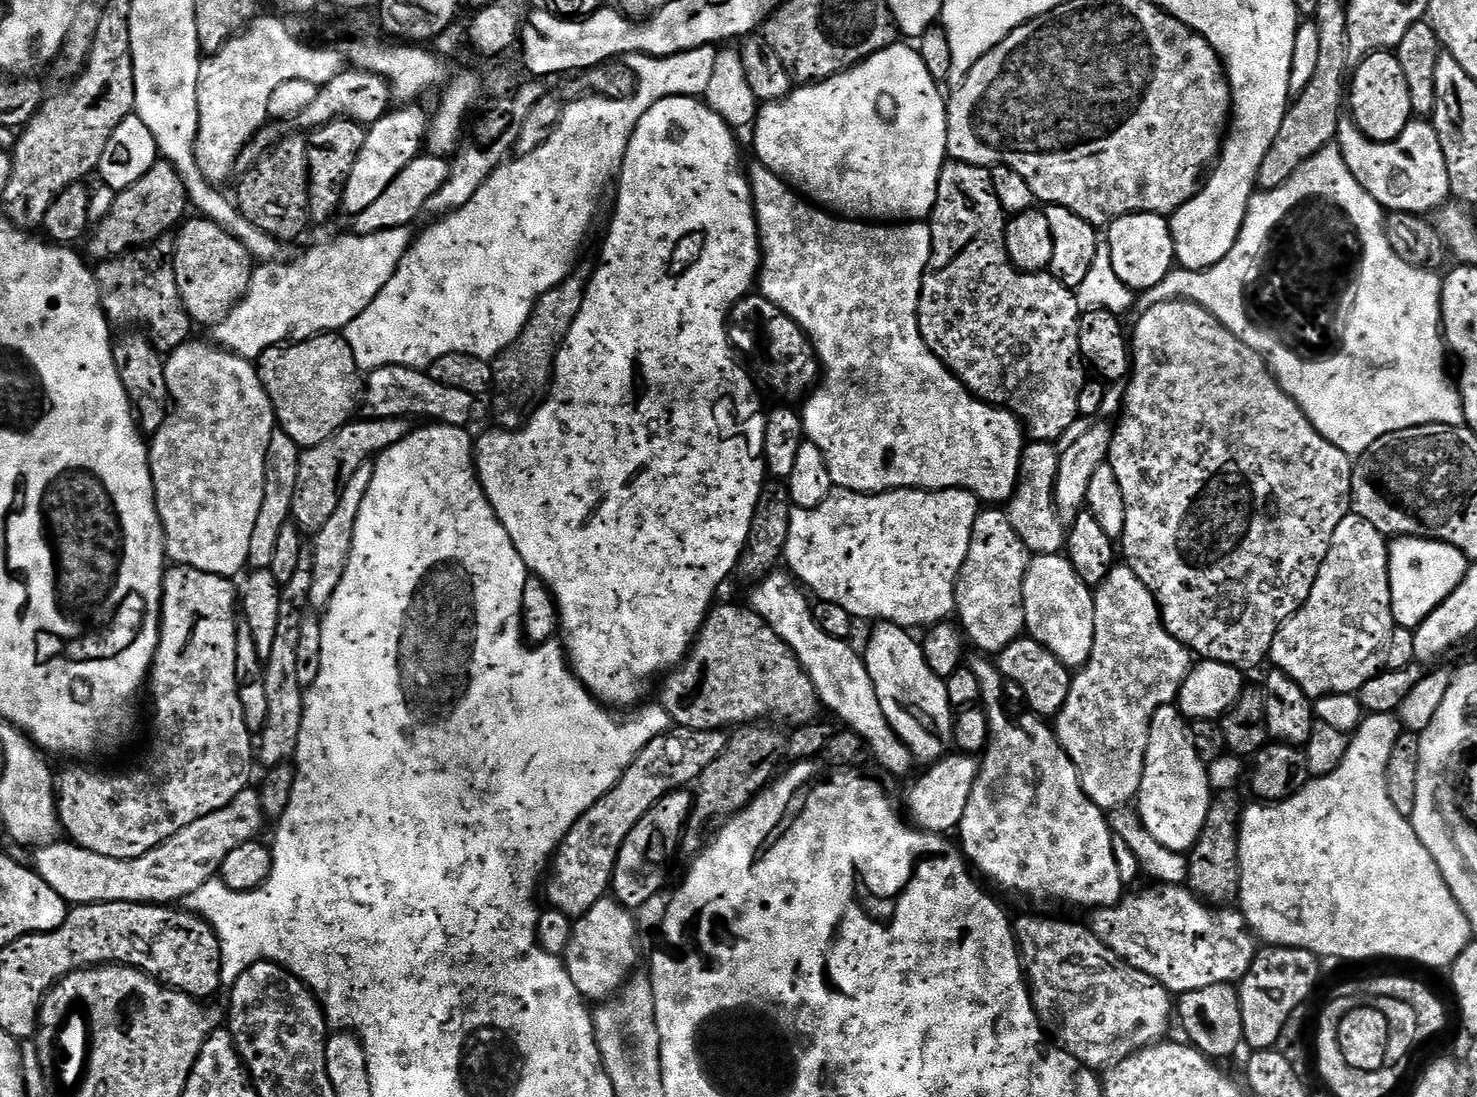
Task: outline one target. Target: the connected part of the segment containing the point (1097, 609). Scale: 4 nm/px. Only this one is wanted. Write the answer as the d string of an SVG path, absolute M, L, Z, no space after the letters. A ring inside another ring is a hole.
M1127 566L1112 567L1110 574L1100 583L1099 588L1095 589L1094 595L1096 597L1094 602L1094 650L1084 667L1079 669L1072 677L1070 694L1066 696L1066 706L1054 718L1054 731L1062 750L1066 750L1066 754L1074 762L1074 766L1080 775L1082 790L1088 795L1090 802L1094 802L1098 807L1105 810L1111 810L1111 808L1120 808L1123 804L1130 803L1131 800L1133 803L1139 797L1142 770L1146 762L1146 746L1150 738L1150 722L1159 708L1176 703L1176 695L1180 692L1182 682L1186 682L1186 674L1190 674L1194 656L1193 653L1188 651L1185 644L1175 640L1166 630L1154 594L1150 594L1150 590L1140 581L1138 574L1134 574L1134 570L1130 570Z

